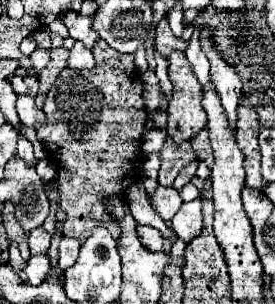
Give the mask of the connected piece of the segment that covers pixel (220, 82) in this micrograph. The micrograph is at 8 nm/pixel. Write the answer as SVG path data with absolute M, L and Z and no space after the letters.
M207 29L201 31L201 49L207 55L207 59L211 61L211 83L215 85L217 95L223 101L223 109L227 113L229 127L235 129L235 123L237 123L237 107L239 107L239 101L243 97L241 79L237 77L235 69L229 63L225 63L221 59L221 55L215 51L213 41L211 41L211 35L209 35Z

